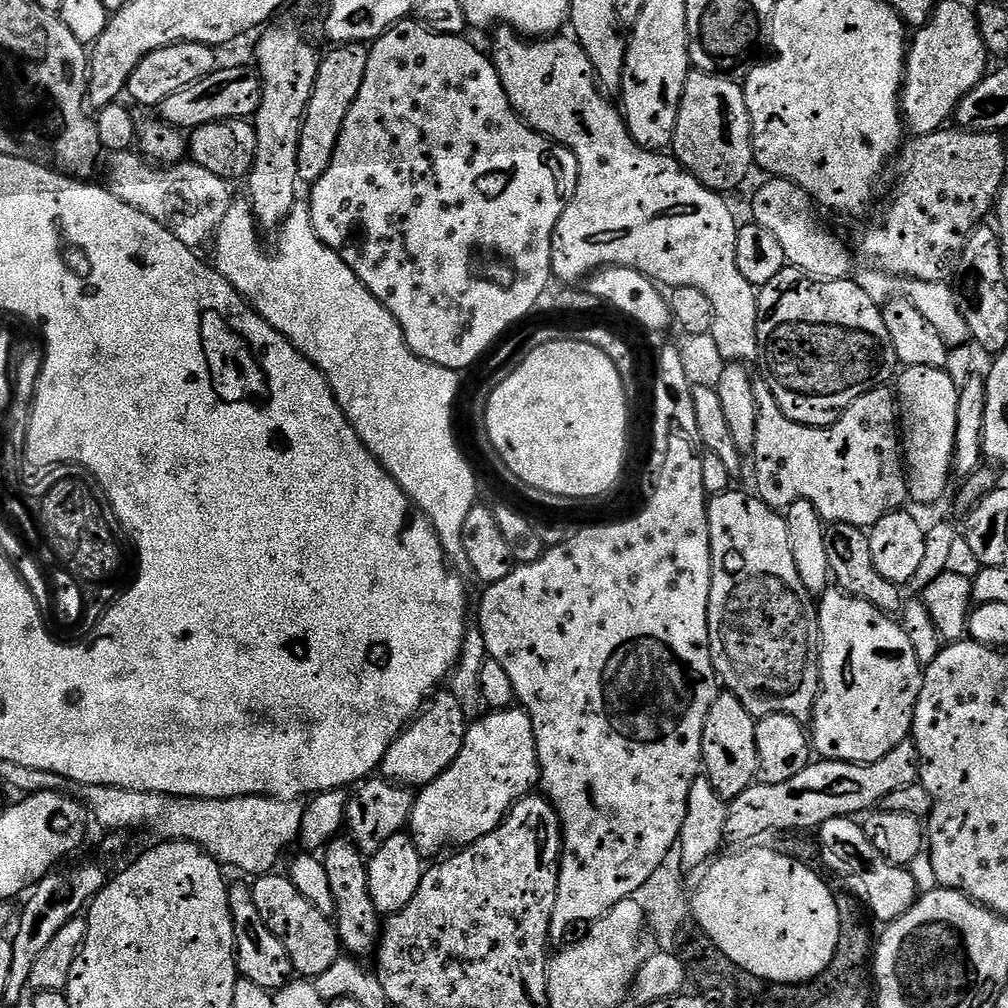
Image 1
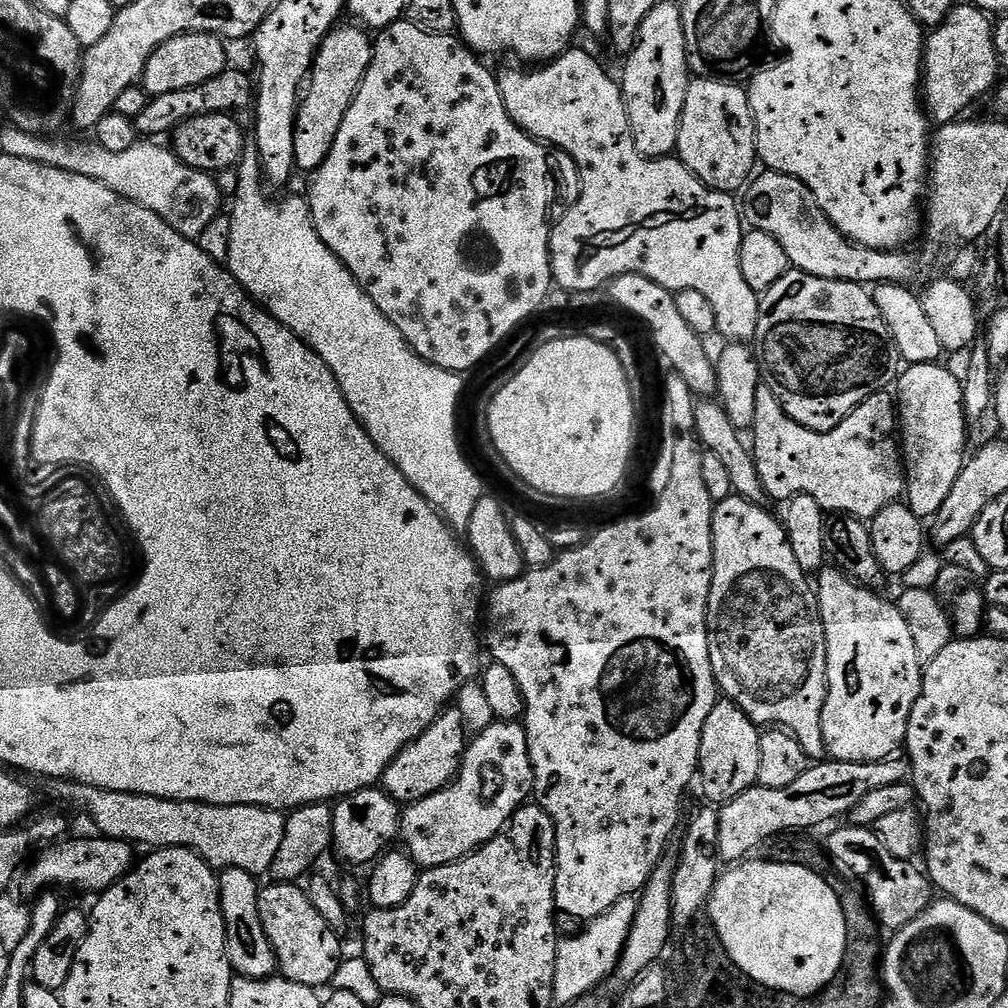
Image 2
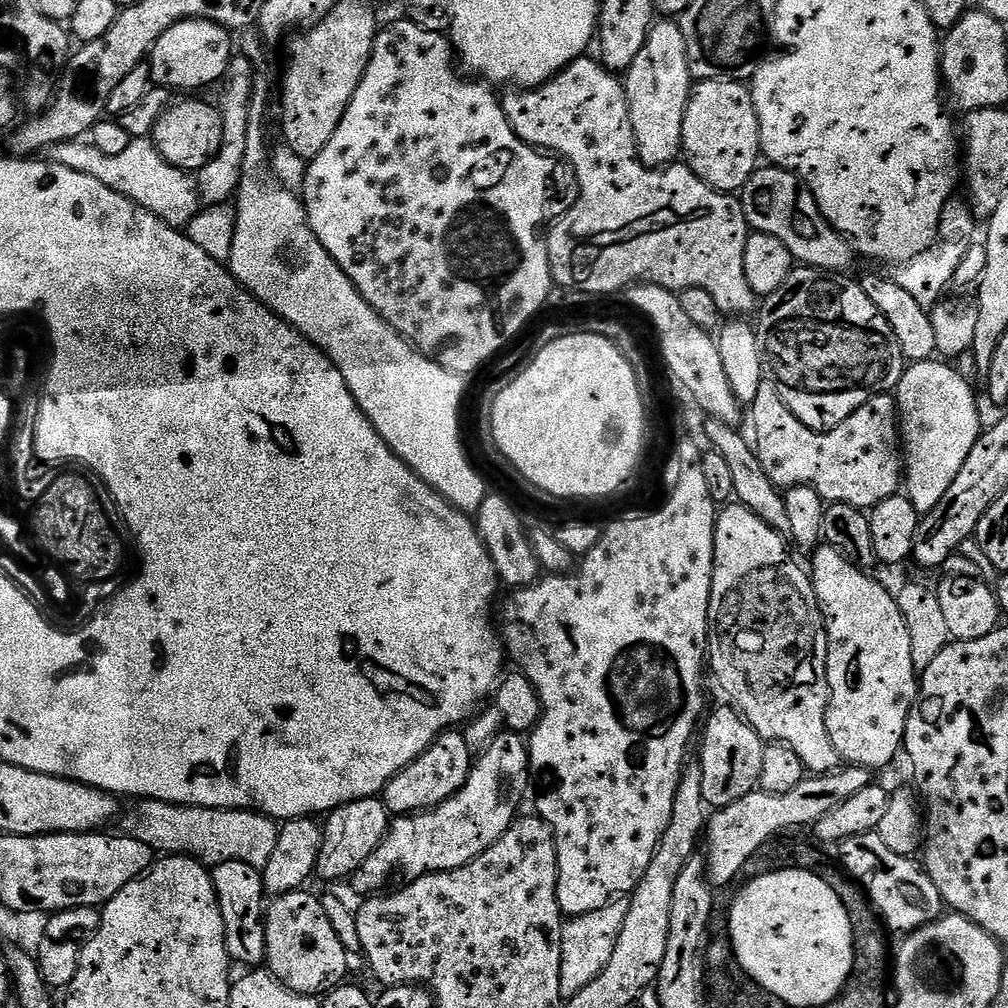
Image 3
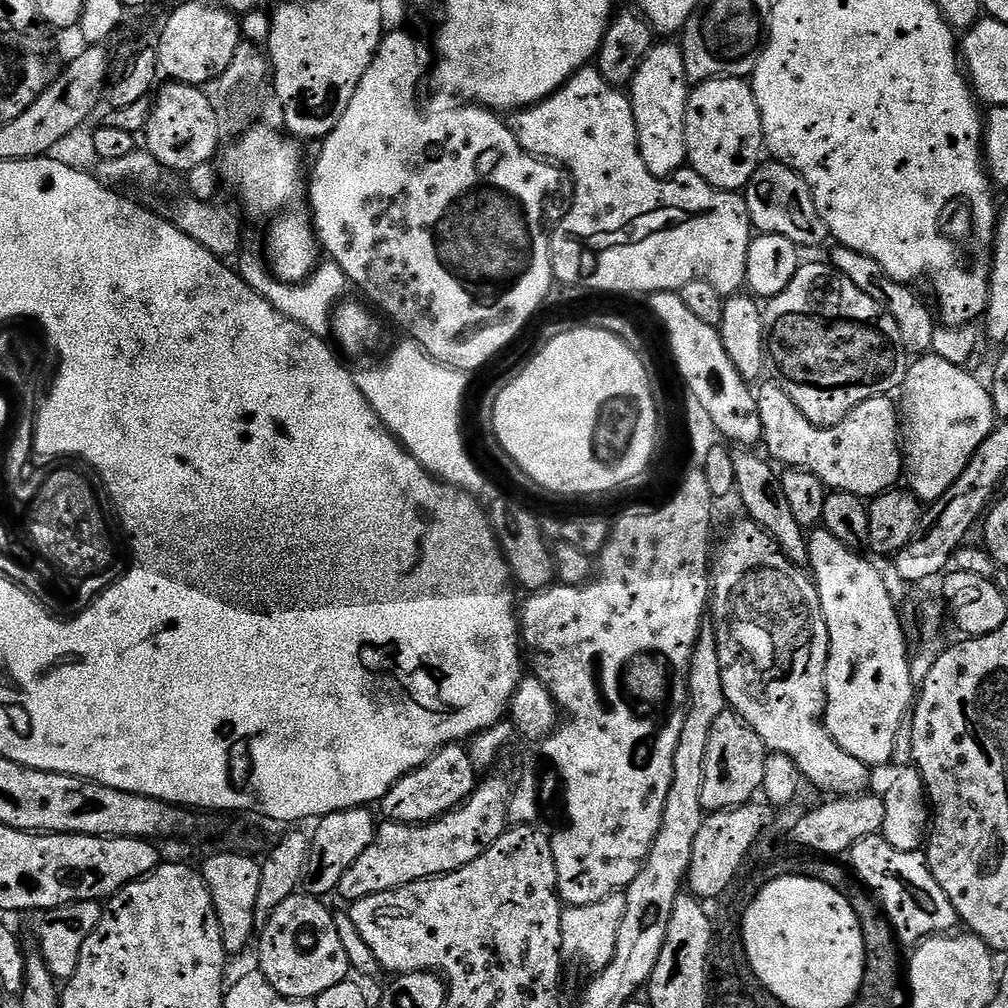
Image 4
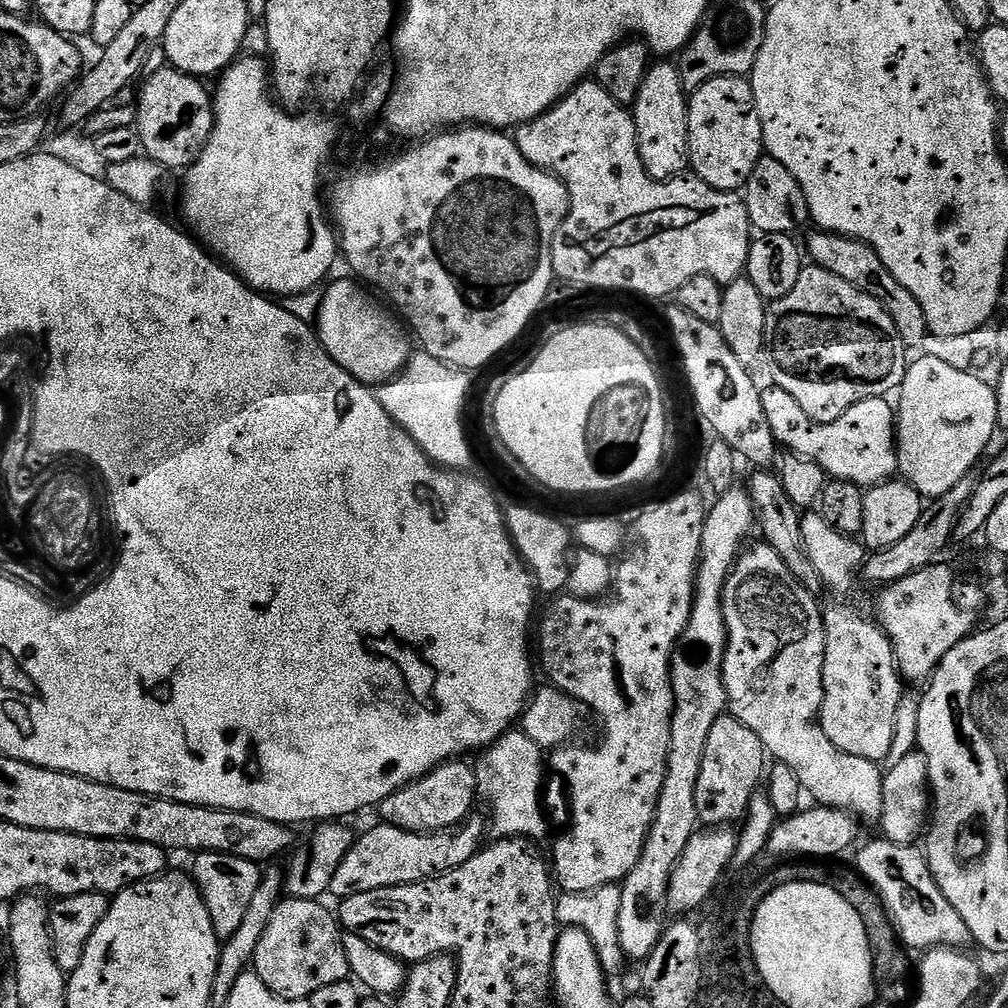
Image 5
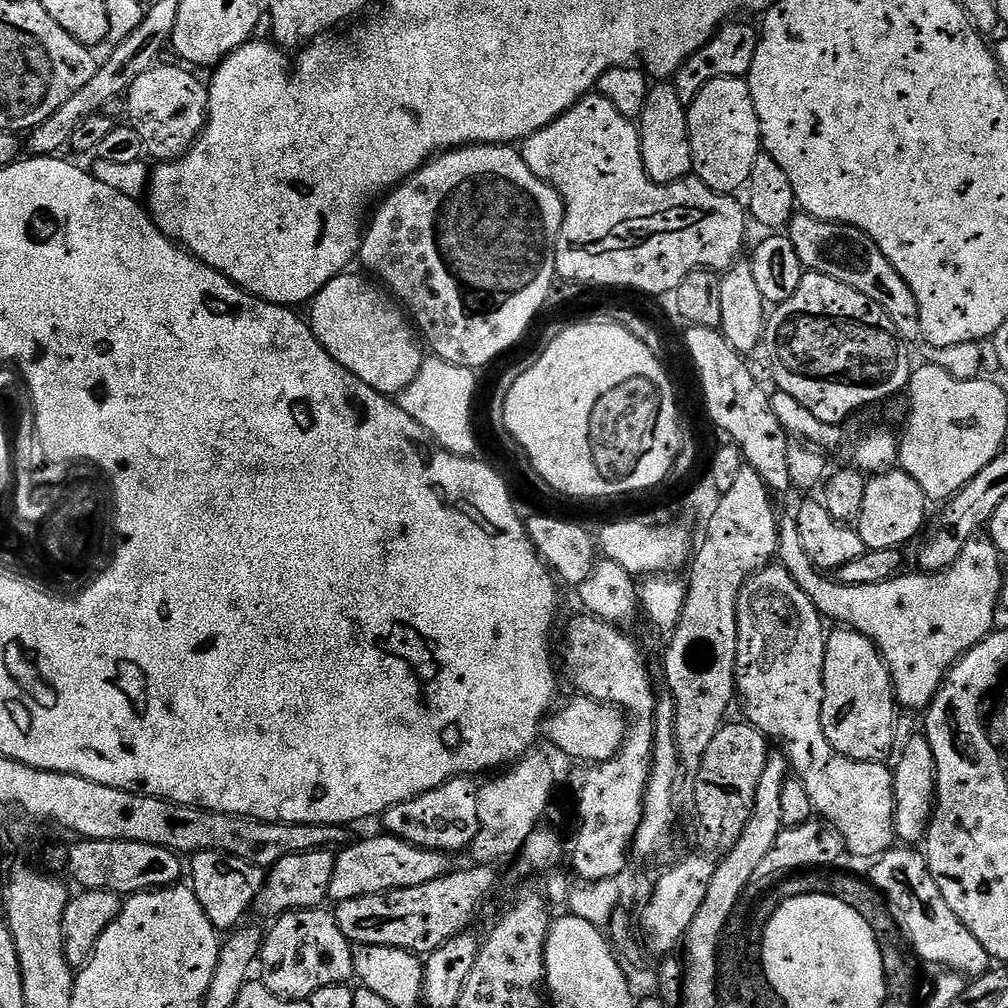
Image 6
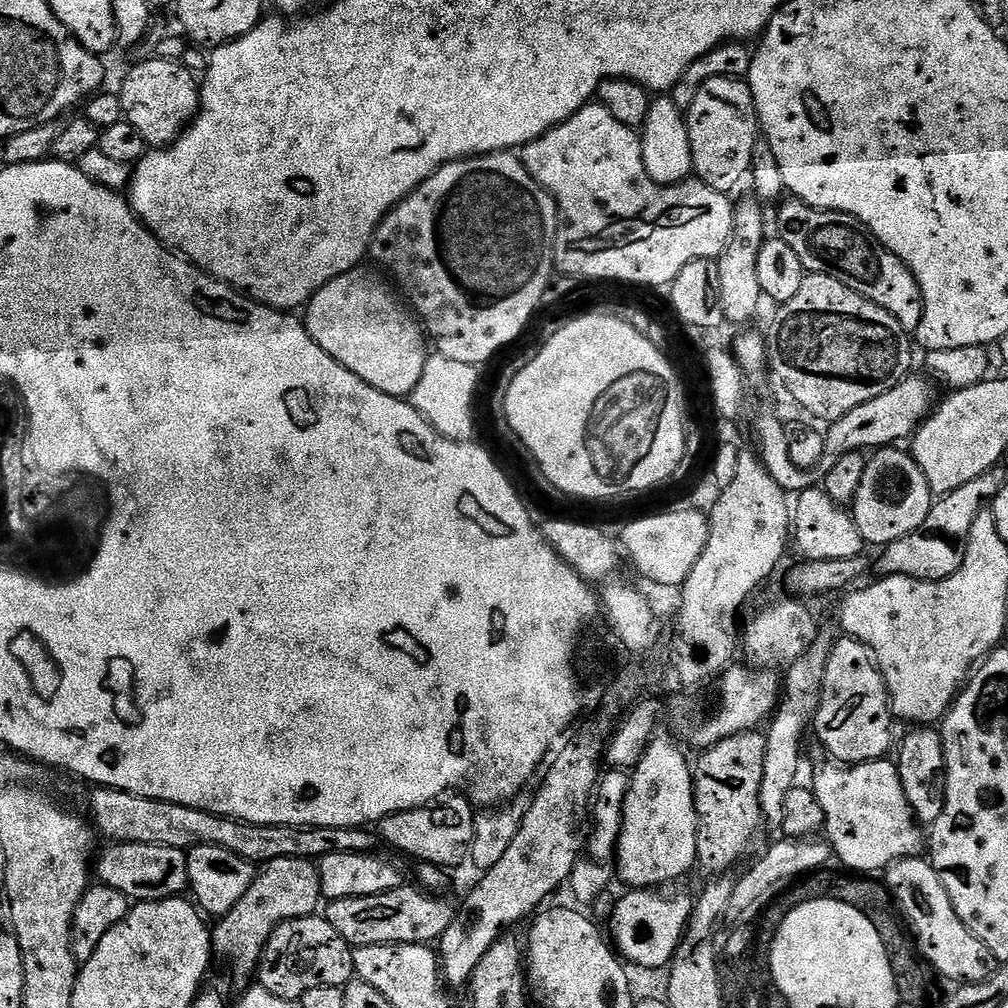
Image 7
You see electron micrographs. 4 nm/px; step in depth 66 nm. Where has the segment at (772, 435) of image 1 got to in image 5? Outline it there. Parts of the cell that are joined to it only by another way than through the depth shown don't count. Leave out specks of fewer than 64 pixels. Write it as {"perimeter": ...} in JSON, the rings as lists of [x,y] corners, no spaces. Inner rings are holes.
{"perimeter":[[[775,386],[761,391],[762,410],[766,414],[766,422],[770,422],[770,430],[774,434],[777,445],[781,449],[797,456],[805,456],[814,461],[828,477],[833,480],[845,480],[865,490],[886,484],[897,475],[896,466],[896,412],[887,403],[885,397],[870,398],[866,402],[858,402],[838,418],[838,422],[819,424],[814,422],[786,394],[786,390]]]}

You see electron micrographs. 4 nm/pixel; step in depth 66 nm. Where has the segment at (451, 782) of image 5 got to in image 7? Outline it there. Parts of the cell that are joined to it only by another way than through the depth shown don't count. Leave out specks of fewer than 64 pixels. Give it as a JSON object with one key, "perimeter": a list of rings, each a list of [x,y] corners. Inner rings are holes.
{"perimeter":[[[449,794],[426,808],[415,808],[399,812],[381,820],[378,836],[392,848],[413,856],[416,862],[439,864],[445,870],[453,870],[472,855],[476,812],[467,796]]]}

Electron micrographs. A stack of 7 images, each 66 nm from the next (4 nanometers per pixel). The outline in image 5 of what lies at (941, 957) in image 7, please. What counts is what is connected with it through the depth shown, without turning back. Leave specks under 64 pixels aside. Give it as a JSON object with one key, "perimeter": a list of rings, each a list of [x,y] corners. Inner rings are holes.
{"perimeter":[[[878,838],[857,854],[856,864],[859,875],[880,893],[892,925],[896,927],[896,934],[908,944],[913,944],[918,950],[943,947],[960,950],[968,946],[964,944],[973,943],[970,930],[966,930],[966,922],[962,922],[958,910],[946,902],[946,894],[938,890],[923,847],[896,845],[885,838]]]}

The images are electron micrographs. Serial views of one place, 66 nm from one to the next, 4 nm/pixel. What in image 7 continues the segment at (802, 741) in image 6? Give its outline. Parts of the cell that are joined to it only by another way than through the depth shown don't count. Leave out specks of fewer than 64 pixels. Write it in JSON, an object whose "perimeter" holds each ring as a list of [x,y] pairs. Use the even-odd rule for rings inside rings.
{"perimeter":[[[800,598],[776,600],[768,604],[742,632],[742,652],[748,655],[747,663],[760,670],[784,670],[795,663],[816,641],[818,629],[812,612]],[[887,758],[847,766],[827,763],[817,770],[810,787],[822,806],[823,831],[837,861],[853,868],[853,873],[876,874],[895,860],[910,860],[919,857],[923,848],[925,851],[926,836],[920,833],[921,825],[907,801],[897,765]]]}

